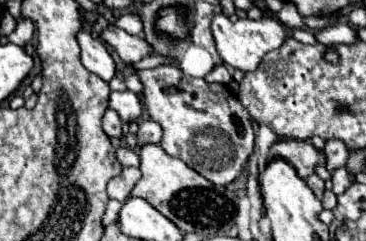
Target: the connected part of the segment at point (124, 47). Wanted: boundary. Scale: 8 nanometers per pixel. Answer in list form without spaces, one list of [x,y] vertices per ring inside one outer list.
[[[110,25],[106,31],[102,31],[100,37],[102,37],[102,41],[106,41],[108,45],[112,45],[116,49],[116,53],[120,55],[120,59],[124,63],[136,63],[152,53],[152,47],[146,39],[128,35],[124,29],[118,29],[114,25]]]

